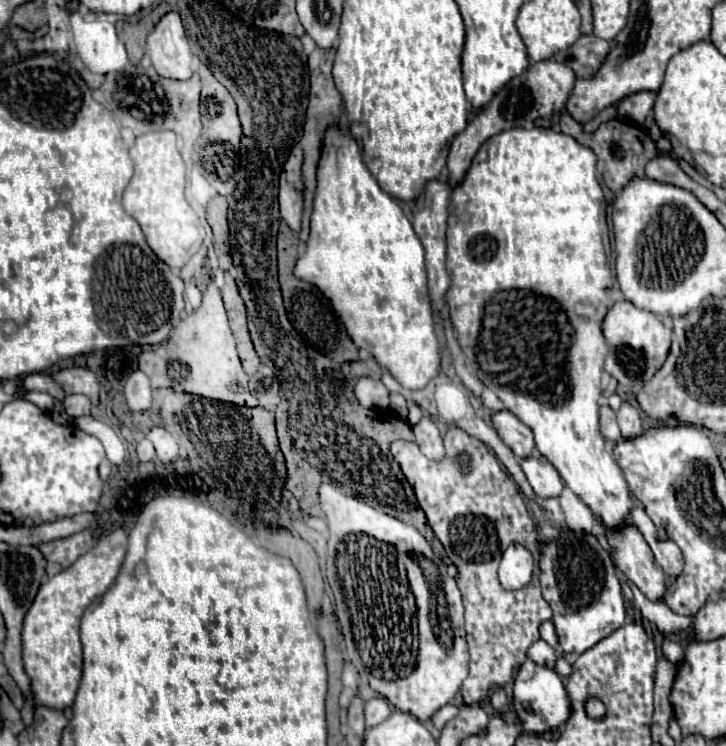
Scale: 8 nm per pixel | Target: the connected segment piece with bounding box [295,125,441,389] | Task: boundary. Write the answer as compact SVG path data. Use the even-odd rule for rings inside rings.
M329 125L323 133L323 151L317 163L317 189L311 213L311 233L305 253L297 259L295 275L313 283L341 315L345 329L357 347L367 347L377 363L407 389L421 389L441 371L441 347L433 327L433 311L427 295L423 245L403 209L373 179L363 163L361 149L341 125Z

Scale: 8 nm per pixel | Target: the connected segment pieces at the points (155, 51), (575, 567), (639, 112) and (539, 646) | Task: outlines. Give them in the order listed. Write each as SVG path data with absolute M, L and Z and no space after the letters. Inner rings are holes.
M167 13L167 15L161 17L161 21L155 25L155 29L147 37L145 53L151 57L151 63L153 63L155 71L161 77L167 77L167 79L189 79L193 75L193 69L191 69L193 55L191 55L189 41L187 41L185 27L181 23L179 13Z
M571 529L559 533L559 541L543 545L541 555L541 589L545 601L553 609L553 623L559 643L565 653L581 655L625 621L625 605L621 595L619 577L607 553L597 545L597 539L583 539L573 535Z
M639 91L633 95L627 95L619 101L619 115L629 117L635 123L643 123L645 117L651 113L657 93L655 91Z
M539 639L539 641L535 641L535 643L531 644L527 651L527 657L538 665L550 669L555 668L557 659L555 651L553 651L553 647L547 645L543 639Z

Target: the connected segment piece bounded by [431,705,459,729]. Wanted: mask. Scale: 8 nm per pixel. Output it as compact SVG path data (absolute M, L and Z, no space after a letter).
M443 705L433 717L431 717L431 721L433 721L433 725L437 727L437 729L441 729L447 721L451 721L455 715L459 713L459 709L455 707L455 705Z

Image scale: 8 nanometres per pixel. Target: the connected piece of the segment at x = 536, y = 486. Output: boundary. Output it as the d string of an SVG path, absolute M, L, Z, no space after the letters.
M535 453L533 457L527 457L525 461L521 461L521 469L527 477L527 481L531 483L533 491L547 499L547 497L559 497L563 491L563 481L557 473L557 469L539 453Z

